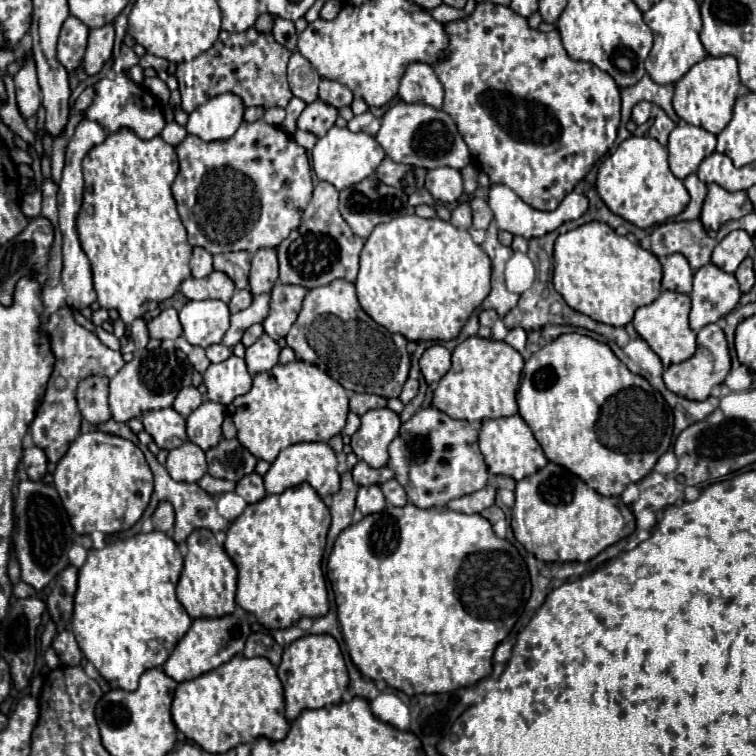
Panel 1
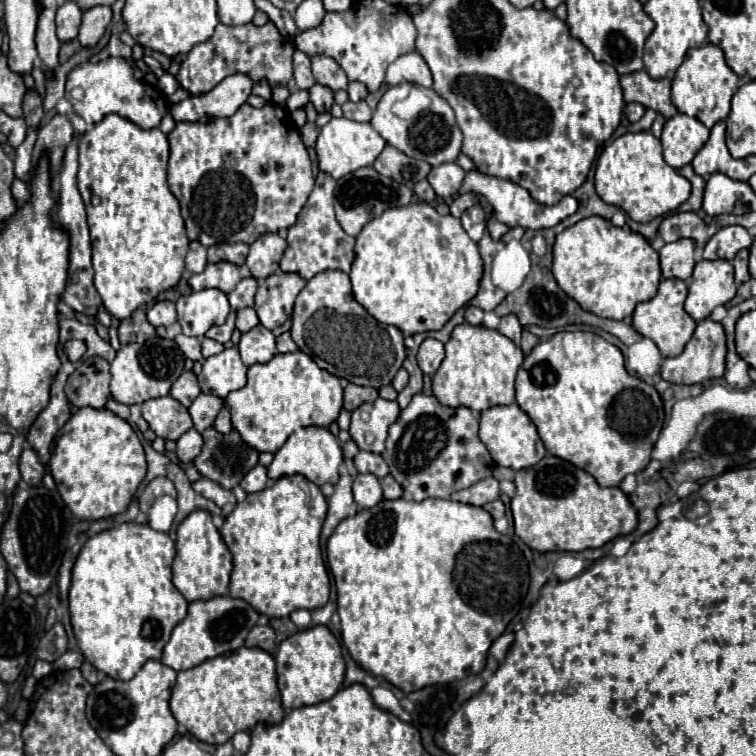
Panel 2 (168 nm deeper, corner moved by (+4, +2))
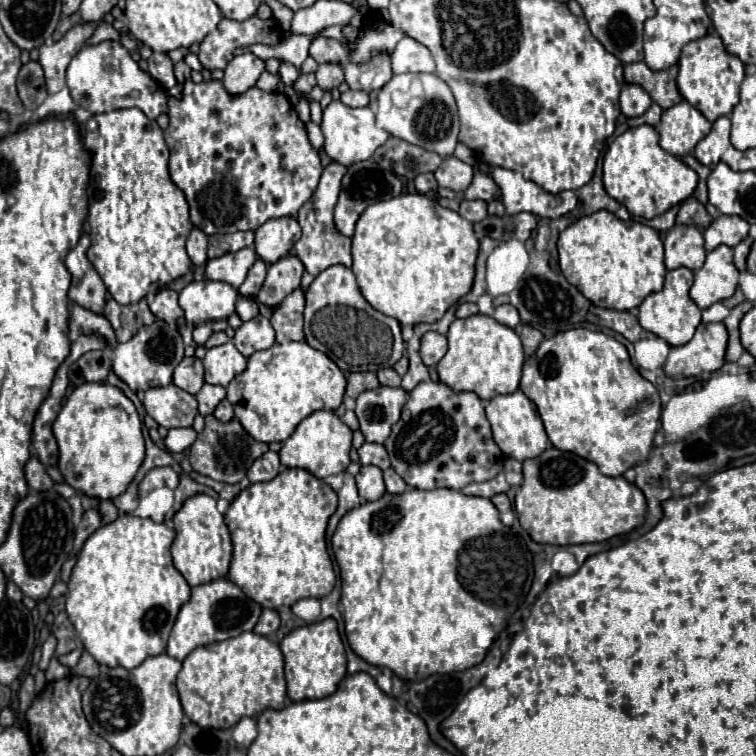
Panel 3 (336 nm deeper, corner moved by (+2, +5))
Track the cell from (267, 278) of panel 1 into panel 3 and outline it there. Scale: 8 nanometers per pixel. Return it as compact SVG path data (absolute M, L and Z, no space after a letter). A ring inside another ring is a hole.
M274 218L256 230L254 250L260 260L264 260L266 264L274 264L280 258L288 256L298 238L300 226L296 218Z

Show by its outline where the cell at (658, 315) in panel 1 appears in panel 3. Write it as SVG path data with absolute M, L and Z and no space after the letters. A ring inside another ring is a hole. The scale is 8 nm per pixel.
M678 268L678 270L670 270L666 274L664 280L664 288L656 294L646 296L646 300L640 304L640 314L638 314L638 322L644 330L660 336L662 340L666 340L670 346L682 346L686 344L692 336L696 326L702 322L700 320L700 308L690 300L688 290L694 282L694 274L688 268Z

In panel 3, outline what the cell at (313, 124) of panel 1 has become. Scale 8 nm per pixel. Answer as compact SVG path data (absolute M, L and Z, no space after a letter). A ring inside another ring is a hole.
M320 64L316 70L316 82L322 90L334 90L344 82L344 68L340 64Z

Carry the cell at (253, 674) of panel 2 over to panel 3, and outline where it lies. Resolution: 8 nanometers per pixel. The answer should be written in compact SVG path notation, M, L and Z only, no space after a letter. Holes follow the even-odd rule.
M242 632L240 636L228 638L224 642L200 646L186 656L186 660L182 662L178 680L176 680L176 688L180 694L184 714L200 728L230 728L238 720L246 716L248 718L258 716L266 708L284 708L286 680L284 680L282 668L284 668L284 658L282 658L278 644L254 632Z

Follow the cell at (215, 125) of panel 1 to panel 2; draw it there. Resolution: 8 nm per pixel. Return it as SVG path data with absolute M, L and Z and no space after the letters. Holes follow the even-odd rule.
M228 75L206 95L188 97L170 105L170 115L174 121L208 121L212 117L230 117L242 103L246 103L252 87L254 81L248 75Z

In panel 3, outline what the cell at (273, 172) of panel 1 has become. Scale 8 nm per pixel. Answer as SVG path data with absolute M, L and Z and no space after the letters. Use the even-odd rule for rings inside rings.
M186 82L180 100L168 100L170 126L164 130L170 148L170 178L184 192L190 206L190 220L196 228L210 234L234 234L256 230L270 218L296 216L300 206L312 196L318 186L322 164L318 150L306 136L306 126L300 122L290 100L278 92L262 92L256 86L242 96L226 96L222 82Z

